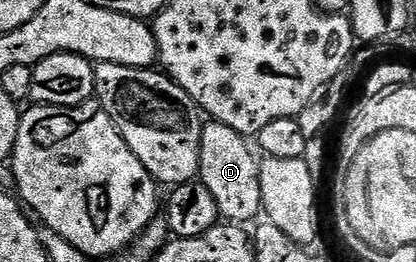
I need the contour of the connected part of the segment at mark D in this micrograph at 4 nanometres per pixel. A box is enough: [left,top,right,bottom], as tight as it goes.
[199,121,264,225]

